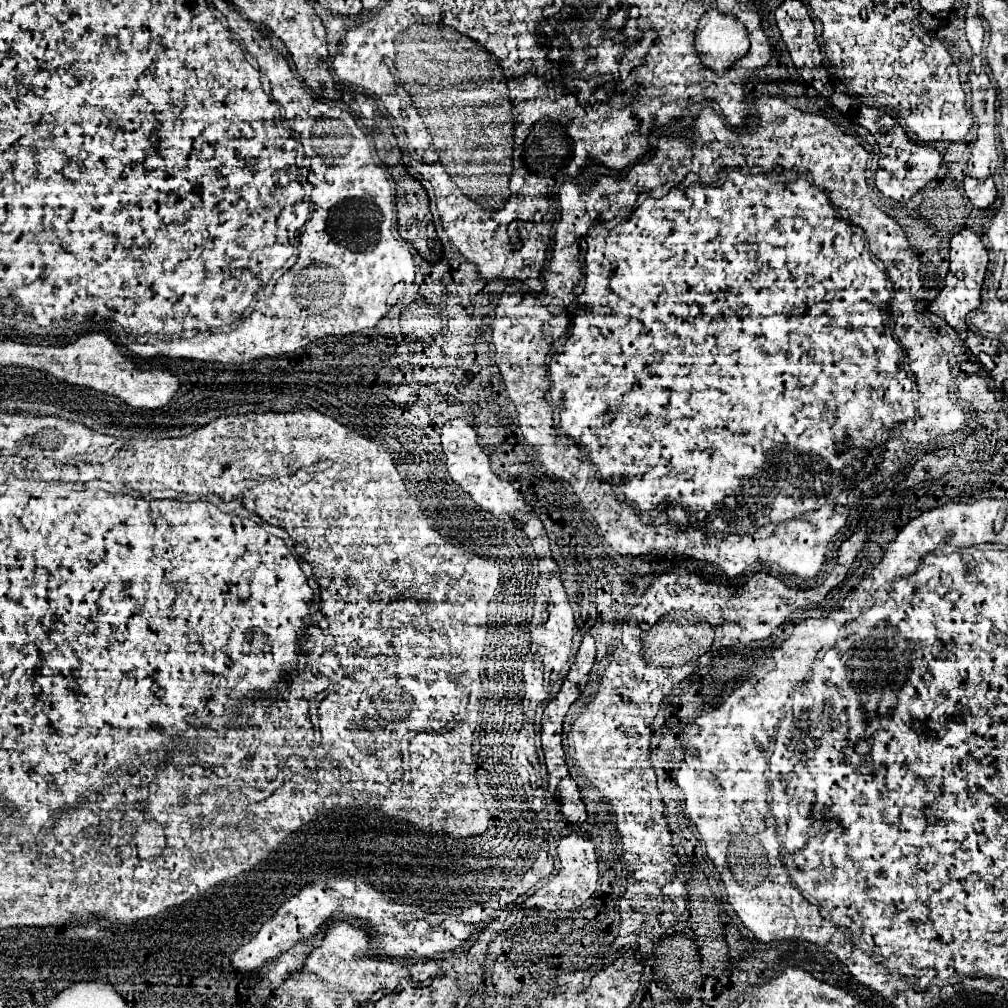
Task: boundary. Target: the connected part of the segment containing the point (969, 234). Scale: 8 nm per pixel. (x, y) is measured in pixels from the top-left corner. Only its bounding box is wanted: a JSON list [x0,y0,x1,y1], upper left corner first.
[946,228,988,286]

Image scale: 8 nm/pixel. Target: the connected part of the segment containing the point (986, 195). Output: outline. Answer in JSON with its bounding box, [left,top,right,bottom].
[964,178,996,210]

